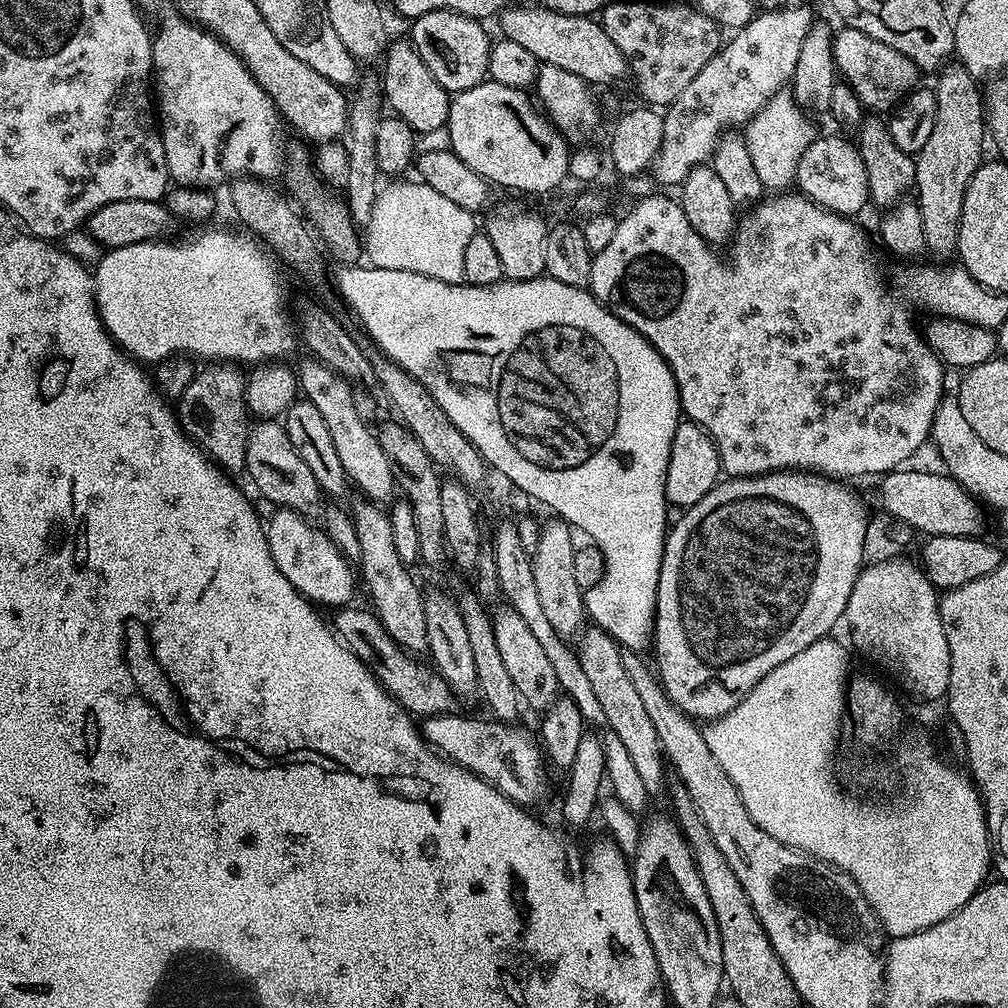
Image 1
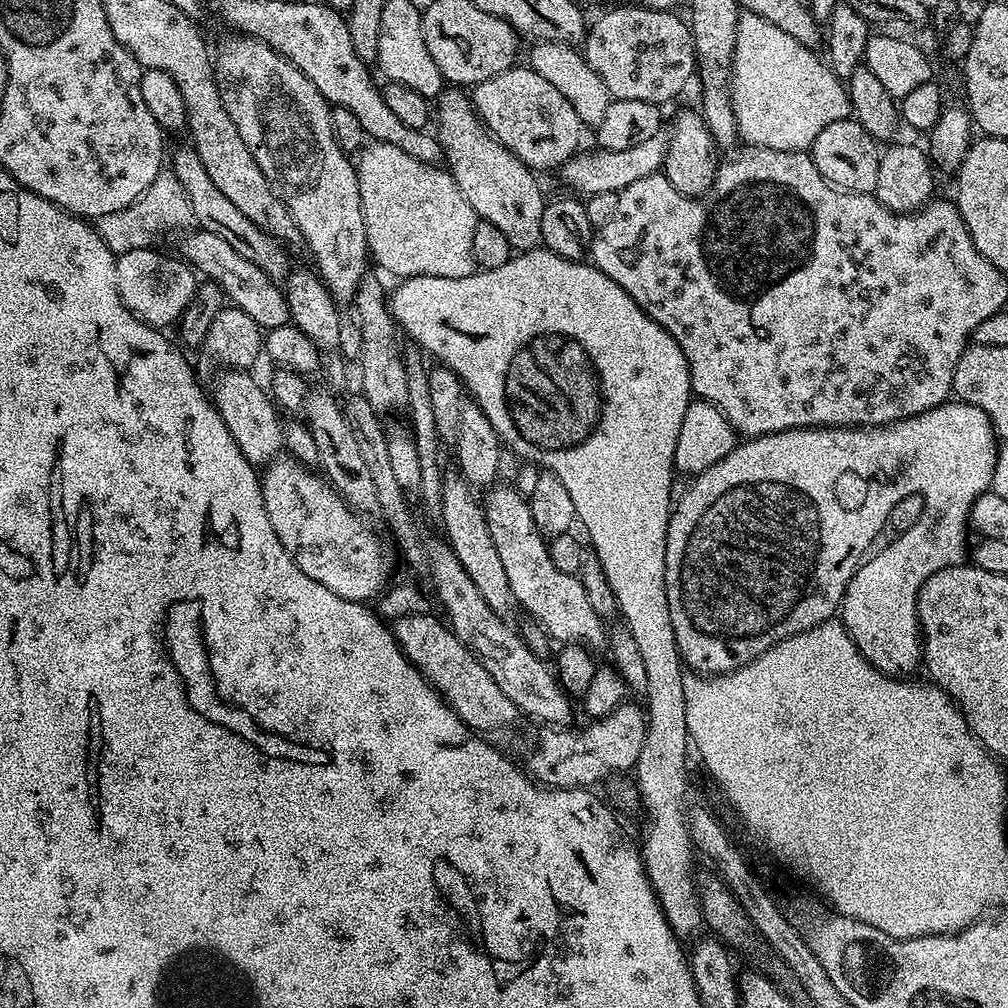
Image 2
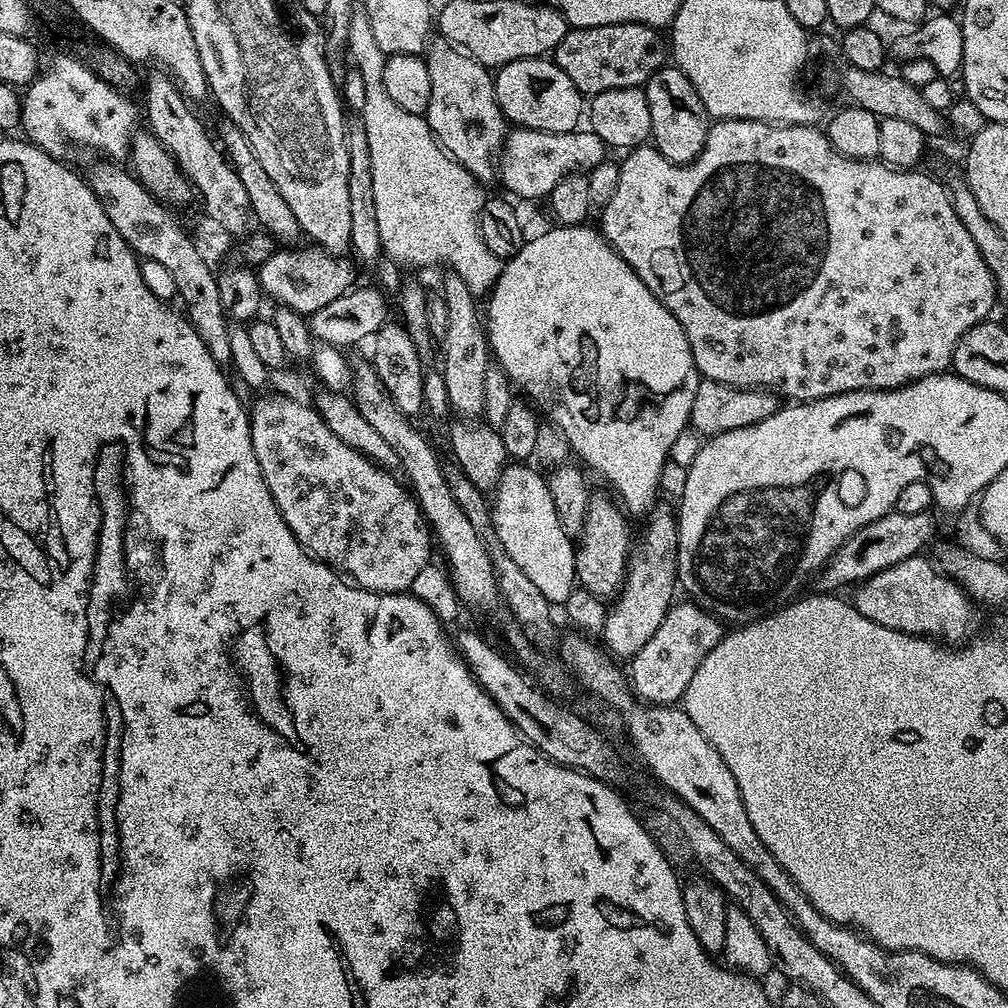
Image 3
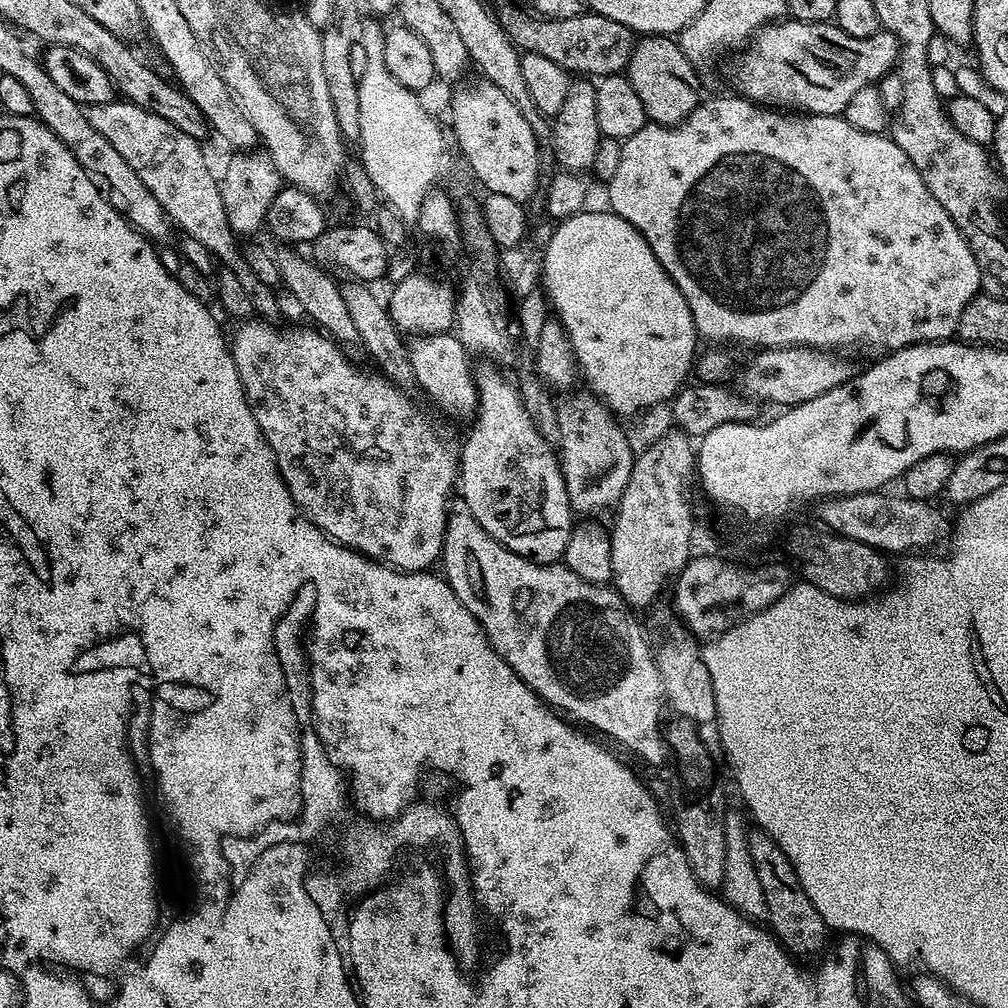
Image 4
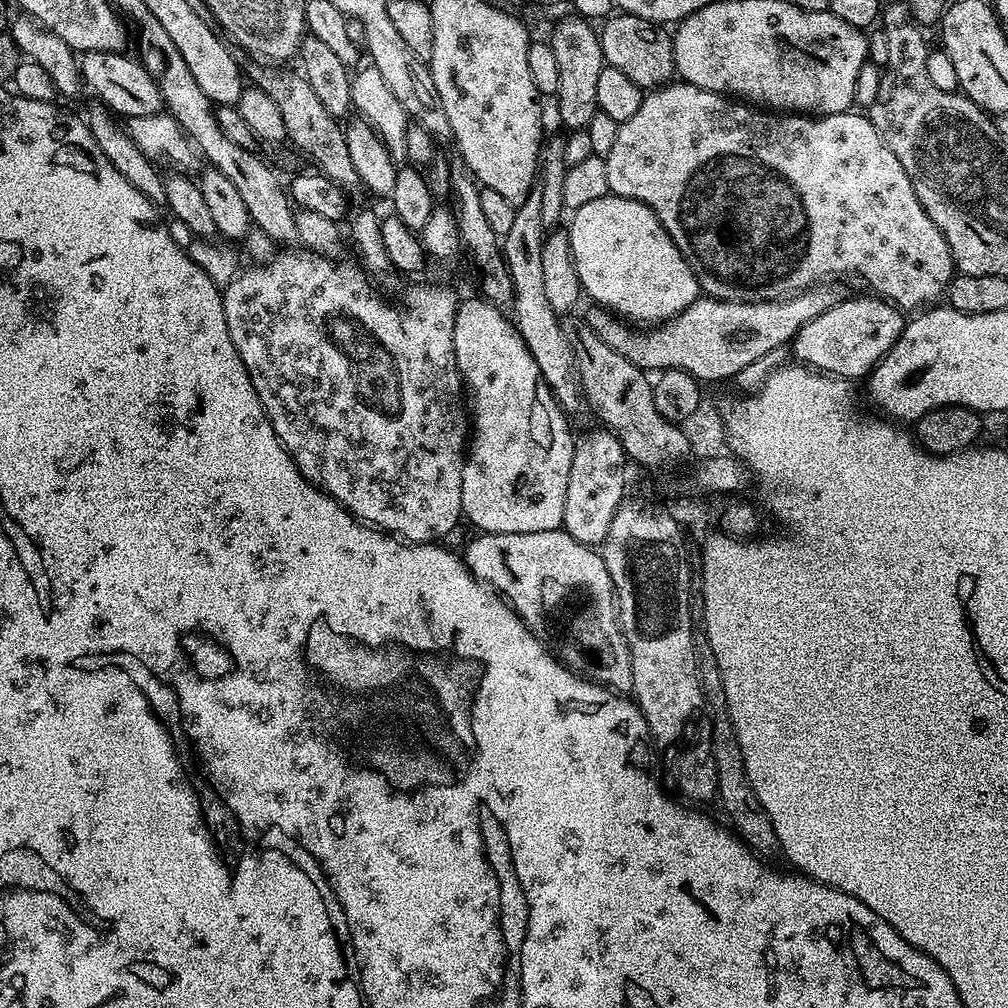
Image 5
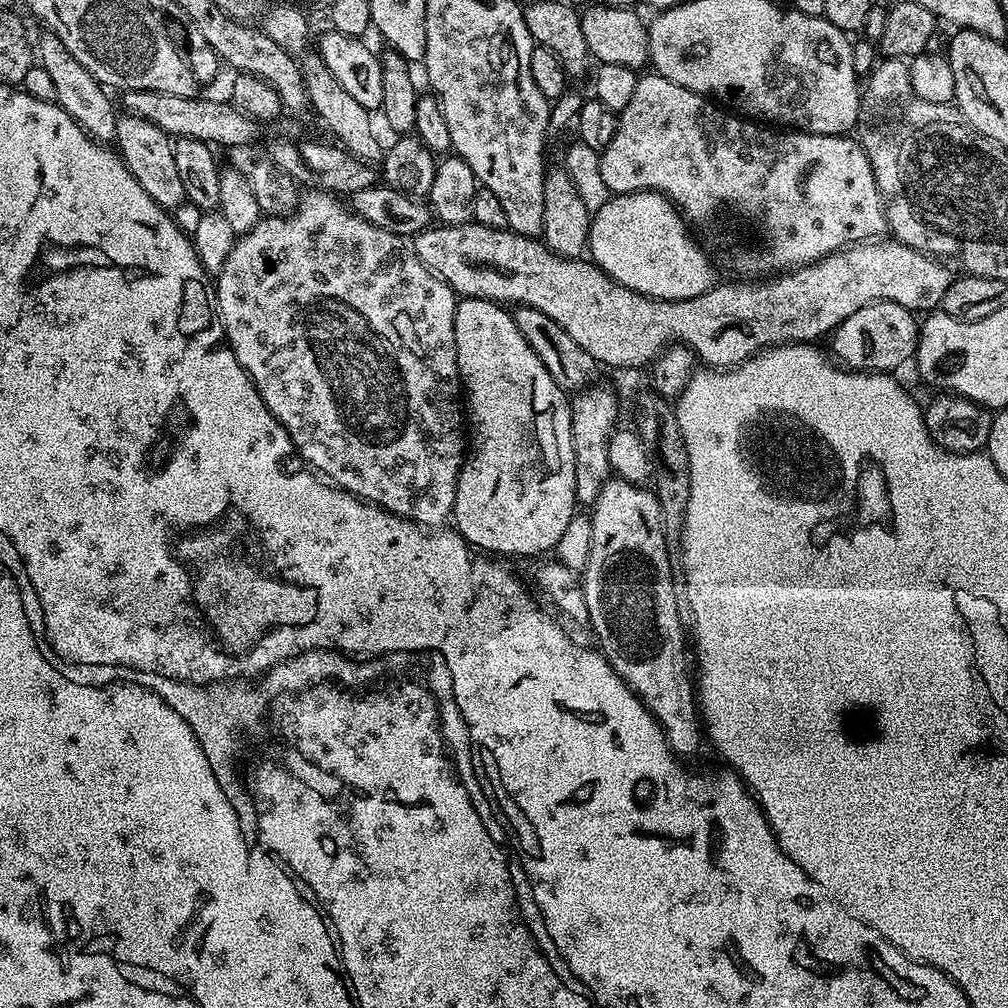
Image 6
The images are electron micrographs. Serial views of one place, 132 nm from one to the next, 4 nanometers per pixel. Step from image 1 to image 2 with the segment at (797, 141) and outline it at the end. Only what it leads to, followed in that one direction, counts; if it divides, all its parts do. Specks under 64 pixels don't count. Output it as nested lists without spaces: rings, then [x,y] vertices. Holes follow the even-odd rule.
[[[741,11],[732,55],[732,109],[740,131],[739,139],[745,145],[803,152],[811,149],[814,138],[818,138],[830,122],[849,119],[852,103],[848,101],[845,81],[837,77],[818,56],[815,51],[802,46],[797,39],[774,26],[773,22],[756,13]]]

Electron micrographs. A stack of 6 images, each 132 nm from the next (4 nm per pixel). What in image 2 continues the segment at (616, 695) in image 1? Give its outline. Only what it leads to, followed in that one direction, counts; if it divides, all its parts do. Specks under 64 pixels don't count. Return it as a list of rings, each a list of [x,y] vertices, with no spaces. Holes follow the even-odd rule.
[[[498,487],[488,492],[493,491],[482,500],[482,507],[491,541],[506,570],[513,601],[534,616],[541,624],[537,625],[553,641],[560,640],[561,645],[583,644],[589,650],[603,649],[606,644],[605,621],[600,619],[594,606],[590,606],[590,598],[579,579],[573,573],[563,572],[554,566],[546,538],[531,516],[529,501],[515,487]]]

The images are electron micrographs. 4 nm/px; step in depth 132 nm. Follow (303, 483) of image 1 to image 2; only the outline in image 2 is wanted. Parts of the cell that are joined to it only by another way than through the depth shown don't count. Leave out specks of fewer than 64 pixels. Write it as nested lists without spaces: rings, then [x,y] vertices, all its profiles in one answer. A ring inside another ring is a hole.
[[[224,370],[216,378],[216,390],[212,392],[214,403],[220,411],[222,422],[226,422],[226,430],[230,430],[234,442],[238,442],[238,450],[242,450],[242,454],[253,466],[271,464],[285,451],[284,424],[265,385],[263,388],[252,374],[244,370]]]

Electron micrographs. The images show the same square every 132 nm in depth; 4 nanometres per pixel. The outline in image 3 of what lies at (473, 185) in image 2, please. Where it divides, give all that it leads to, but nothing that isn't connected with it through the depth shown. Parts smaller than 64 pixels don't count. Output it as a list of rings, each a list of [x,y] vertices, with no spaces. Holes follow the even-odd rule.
[[[443,38],[429,43],[426,59],[430,70],[430,106],[426,119],[437,142],[449,156],[470,170],[474,179],[495,181],[498,176],[498,149],[504,143],[506,121],[496,101],[493,73]]]

